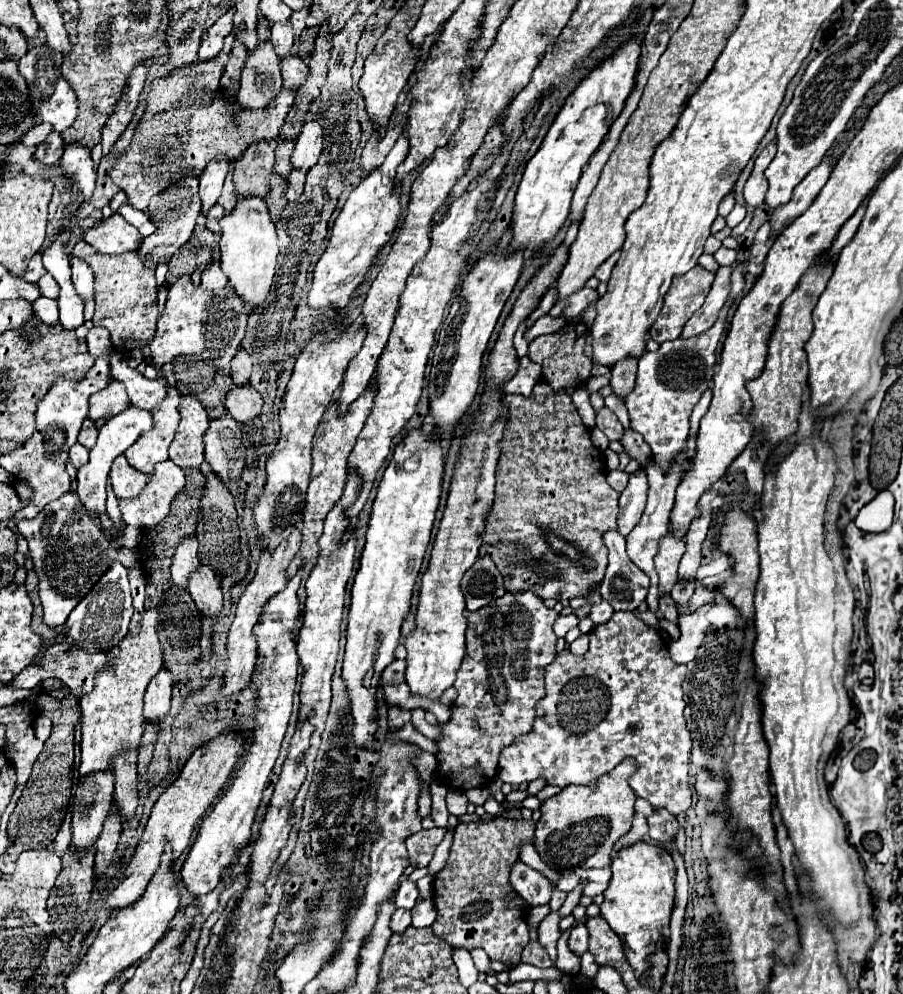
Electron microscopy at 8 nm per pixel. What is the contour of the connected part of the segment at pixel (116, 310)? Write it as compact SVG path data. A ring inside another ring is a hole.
M77 242L69 254L71 258L81 258L93 268L95 274L95 316L93 326L103 326L111 334L113 346L123 346L125 350L143 348L145 360L149 362L149 342L155 334L157 324L157 282L155 282L155 268L143 266L139 260L137 250L131 254L121 256L105 256L95 250L87 242Z

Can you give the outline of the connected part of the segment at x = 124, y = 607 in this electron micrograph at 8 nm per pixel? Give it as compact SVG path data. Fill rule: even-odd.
M113 562L109 566L109 570L99 578L99 582L91 588L91 592L69 614L65 636L77 648L81 648L89 654L109 652L115 646L119 646L119 642L127 636L131 614L133 614L133 606L131 606L127 568L121 562Z

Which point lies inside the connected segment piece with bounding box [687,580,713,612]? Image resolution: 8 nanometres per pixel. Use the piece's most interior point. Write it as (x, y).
(701, 596)

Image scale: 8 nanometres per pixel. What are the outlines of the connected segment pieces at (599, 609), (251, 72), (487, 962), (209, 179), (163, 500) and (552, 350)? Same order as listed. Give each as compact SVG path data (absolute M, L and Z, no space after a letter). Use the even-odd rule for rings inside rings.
M601 600L599 604L595 604L595 608L591 608L591 614L589 614L589 618L595 622L595 624L605 624L605 622L609 622L609 618L613 616L613 608L611 608L611 604L609 602L605 602L605 600Z
M269 40L259 42L255 52L251 52L245 62L237 104L245 106L247 110L263 110L269 106L271 98L281 92L281 88L279 58L271 50Z
M477 948L477 950L471 952L471 956L473 956L473 962L475 962L475 966L477 966L479 972L485 972L485 974L491 972L491 958L483 950Z
M215 158L207 166L207 170L199 176L199 198L201 198L201 214L207 214L211 206L217 202L225 176L229 170L229 162L225 158Z
M171 460L161 462L155 466L151 482L147 484L147 490L143 490L141 498L135 498L135 502L119 502L125 524L135 526L137 530L155 528L165 520L173 498L183 490L183 486L183 470Z
M581 288L577 292L573 292L567 298L559 298L553 308L549 310L549 316L561 316L567 318L567 324L555 332L555 334L547 334L547 336L539 336L535 340L529 342L529 358L537 364L541 364L543 370L543 380L553 388L553 390L565 390L565 388L579 388L583 386L589 376L591 376L591 368L593 362L589 356L585 356L585 342L587 342L587 324L583 322L583 310L597 302L599 294L593 288Z

